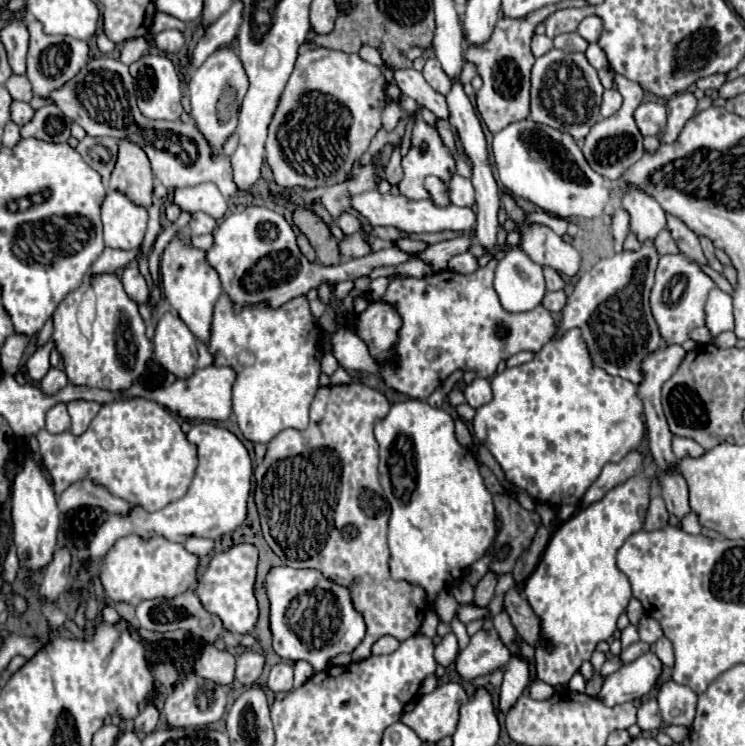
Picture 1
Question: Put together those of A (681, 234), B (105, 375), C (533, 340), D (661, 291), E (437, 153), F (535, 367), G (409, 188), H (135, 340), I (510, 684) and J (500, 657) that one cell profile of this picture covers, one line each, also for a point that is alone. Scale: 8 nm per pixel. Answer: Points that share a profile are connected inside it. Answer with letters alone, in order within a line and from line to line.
A
B H
C
D
E G
F
I
J

